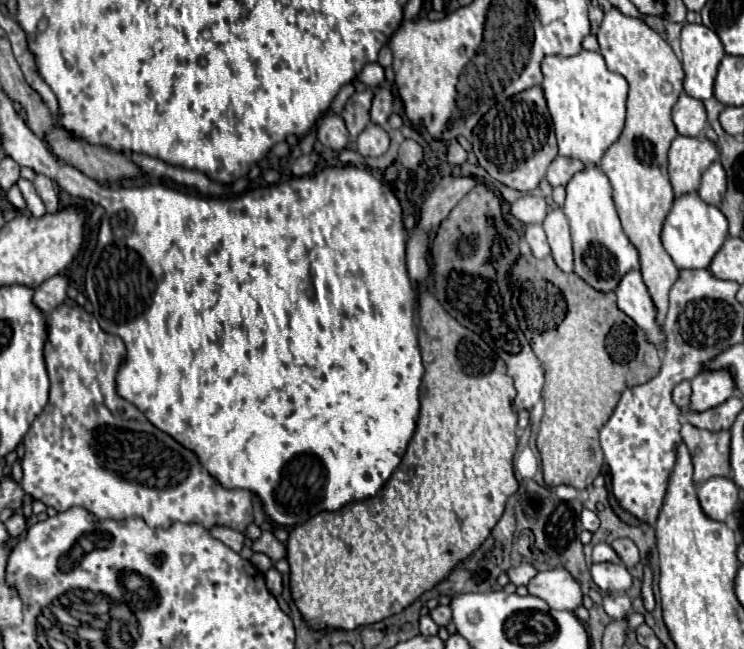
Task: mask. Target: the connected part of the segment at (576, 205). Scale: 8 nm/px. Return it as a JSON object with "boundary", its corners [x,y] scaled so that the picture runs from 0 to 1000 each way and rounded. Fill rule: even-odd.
{"boundary":[[[793,253],[785,265],[777,265],[761,284],[758,330],[769,354],[772,419],[804,450],[812,450],[812,453],[828,450],[833,431],[844,419],[860,413],[860,394],[833,348],[833,339],[823,311],[823,287],[804,256]]]}

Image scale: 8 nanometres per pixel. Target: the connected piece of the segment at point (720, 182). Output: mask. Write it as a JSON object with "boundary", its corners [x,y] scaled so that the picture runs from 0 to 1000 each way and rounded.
{"boundary":[[[957,250],[952,262],[944,268],[944,284],[938,290],[938,299],[946,311],[968,317],[976,299],[976,265],[968,250]]]}

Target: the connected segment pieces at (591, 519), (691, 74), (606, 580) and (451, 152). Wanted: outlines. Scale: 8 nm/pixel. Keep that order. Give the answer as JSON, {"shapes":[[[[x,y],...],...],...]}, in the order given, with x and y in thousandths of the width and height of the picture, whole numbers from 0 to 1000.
{"shapes":[[[[785,783],[782,786],[782,810],[790,817],[790,820],[801,820],[804,817],[804,810],[806,810],[806,801],[804,801],[804,795],[801,795],[801,789],[796,789],[796,786],[790,786],[790,783]]],[[[919,37],[917,55],[917,108],[919,142],[935,154],[957,151],[962,105],[973,89],[968,59],[944,37]]],[[[820,866],[796,869],[793,884],[796,884],[798,900],[809,912],[833,912],[836,915],[849,900],[849,888],[844,884],[839,869],[820,869]]],[[[616,216],[602,219],[602,250],[610,256],[618,256],[626,250],[626,231],[616,222]]]]}

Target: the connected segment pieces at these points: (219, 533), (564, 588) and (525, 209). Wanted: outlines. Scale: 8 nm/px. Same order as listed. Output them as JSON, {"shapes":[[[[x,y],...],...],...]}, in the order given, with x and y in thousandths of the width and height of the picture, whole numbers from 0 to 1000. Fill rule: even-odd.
{"shapes":[[[[289,810],[284,815],[284,823],[288,829],[298,834],[313,849],[321,852],[328,841],[331,831],[325,820],[320,820],[306,812]]],[[[761,875],[726,881],[720,891],[712,894],[710,909],[715,918],[734,924],[737,934],[745,940],[772,943],[777,934],[782,934],[785,921],[780,897]]],[[[707,299],[685,314],[685,330],[704,345],[712,345],[712,342],[728,345],[731,333],[734,333],[734,311],[731,311],[731,305]]]]}

